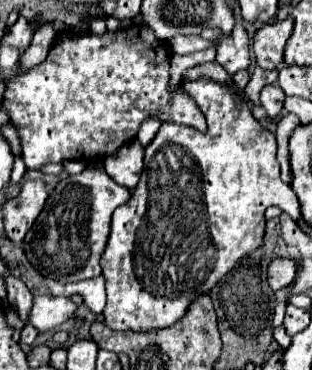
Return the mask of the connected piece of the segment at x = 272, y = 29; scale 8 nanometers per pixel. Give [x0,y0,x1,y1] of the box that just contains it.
[254,16,292,68]

